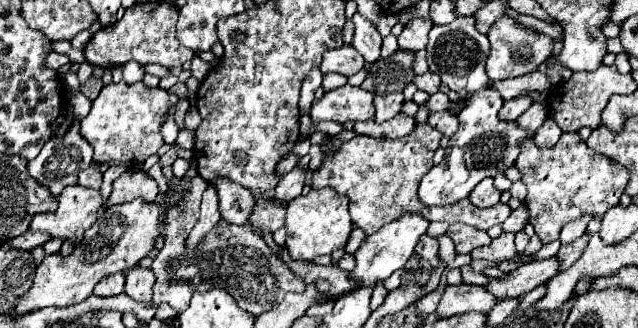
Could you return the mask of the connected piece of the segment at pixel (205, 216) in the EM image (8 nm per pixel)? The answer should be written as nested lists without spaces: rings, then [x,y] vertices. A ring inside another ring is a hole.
[[[209,185],[207,191],[203,193],[203,201],[201,201],[201,219],[197,221],[197,225],[193,227],[189,239],[187,239],[187,249],[193,251],[197,245],[199,245],[199,239],[205,237],[205,233],[209,229],[215,227],[215,223],[221,219],[221,213],[219,213],[219,207],[217,207],[217,191]]]

